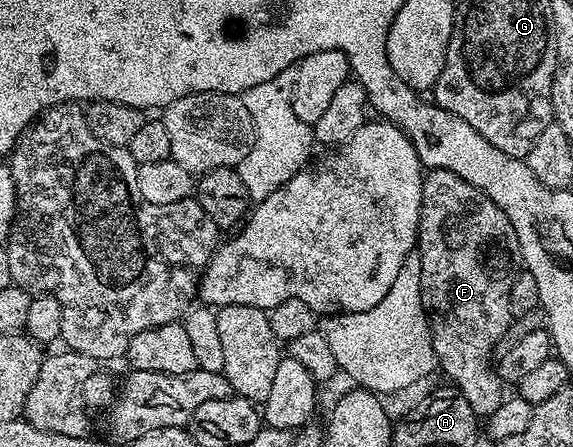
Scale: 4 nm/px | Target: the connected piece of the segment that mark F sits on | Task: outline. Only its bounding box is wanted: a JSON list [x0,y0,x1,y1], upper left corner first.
[415,171,523,416]

